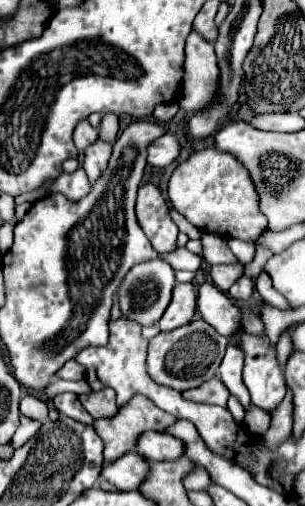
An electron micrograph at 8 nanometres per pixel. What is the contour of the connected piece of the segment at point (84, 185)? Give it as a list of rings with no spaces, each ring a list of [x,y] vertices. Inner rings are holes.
[[[79,167],[75,173],[61,173],[49,185],[49,193],[61,193],[69,201],[81,201],[81,197],[85,197],[85,193],[89,193],[89,189],[91,187],[89,187],[83,167]]]

